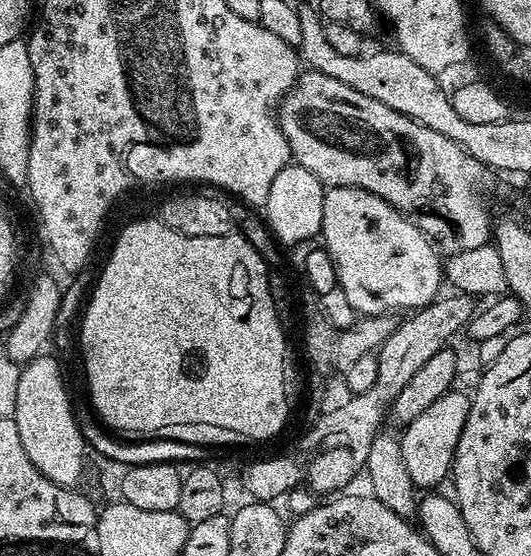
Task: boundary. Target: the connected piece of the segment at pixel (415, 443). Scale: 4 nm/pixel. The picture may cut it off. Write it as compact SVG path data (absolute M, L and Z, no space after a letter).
M457 390L444 393L428 410L424 410L408 427L401 429L400 443L404 466L408 470L408 478L412 478L415 489L434 490L442 479L448 476L448 458L456 454L456 446L460 442L460 434L464 430L464 422L468 418L471 397Z

